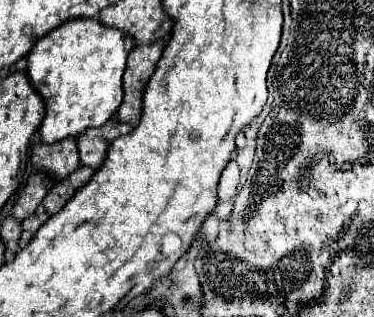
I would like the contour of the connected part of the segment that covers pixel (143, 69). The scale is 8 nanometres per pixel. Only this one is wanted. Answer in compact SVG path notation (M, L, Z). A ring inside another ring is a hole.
M165 41L161 43L147 43L147 45L137 45L127 59L127 69L123 75L123 103L117 111L117 119L127 123L127 121L135 121L137 117L141 117L143 111L143 91L145 85L149 83L157 61L161 59Z

